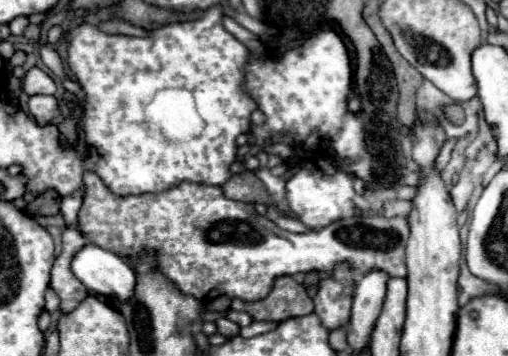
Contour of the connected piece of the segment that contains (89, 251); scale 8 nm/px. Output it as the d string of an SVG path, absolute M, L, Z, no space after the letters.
M85 245L71 263L73 275L87 287L103 297L117 297L127 303L135 295L135 269L129 261L109 253L97 245Z

